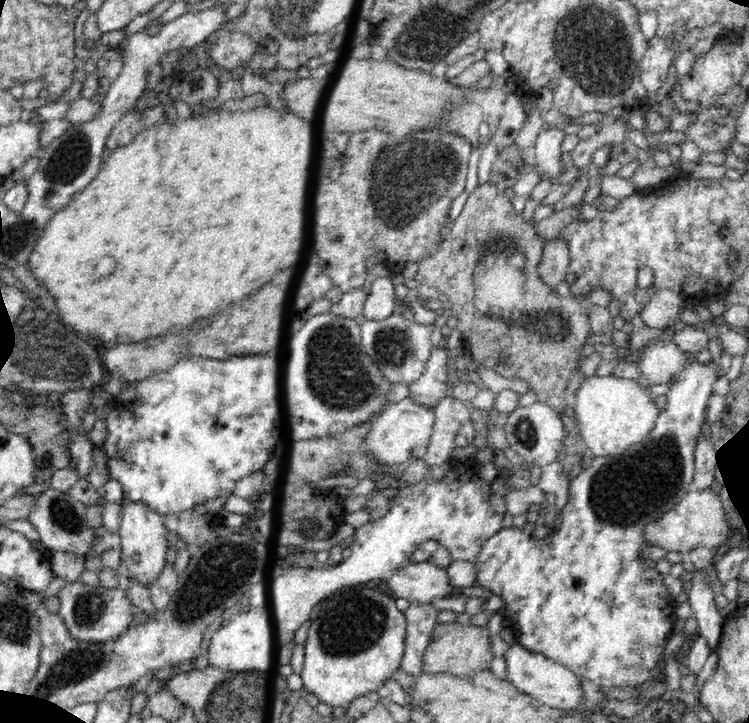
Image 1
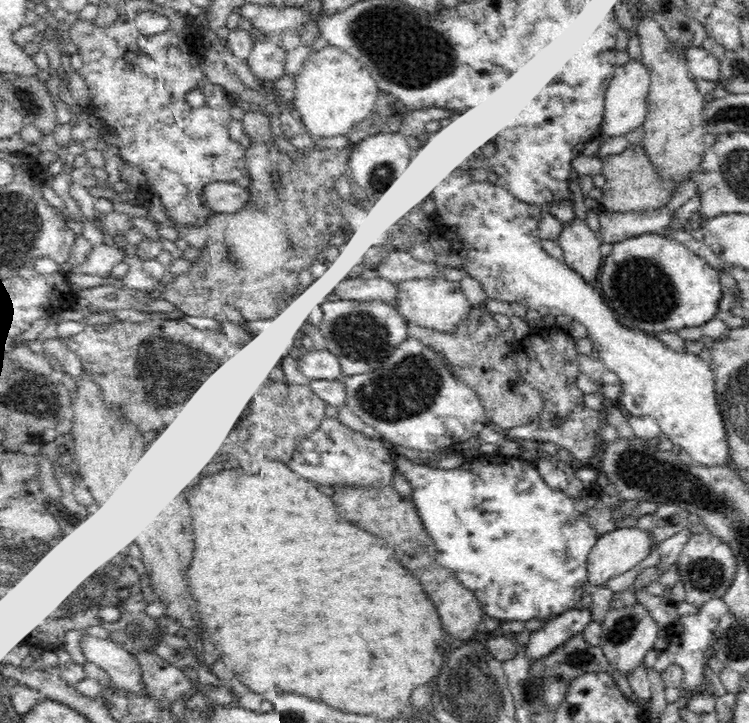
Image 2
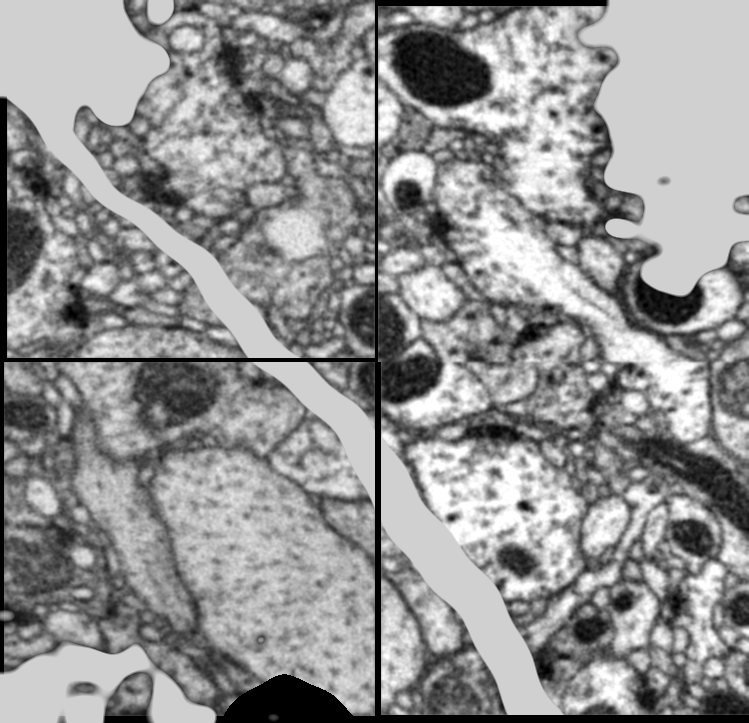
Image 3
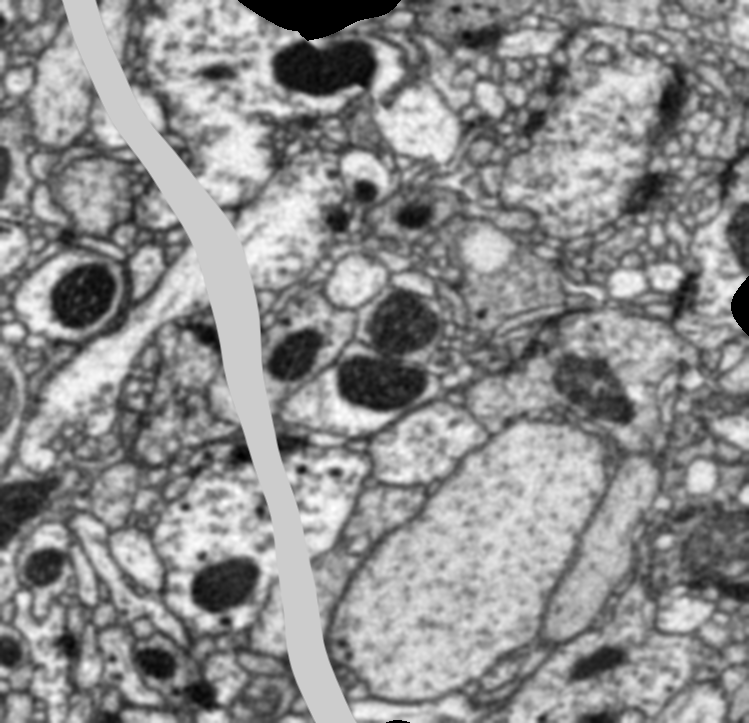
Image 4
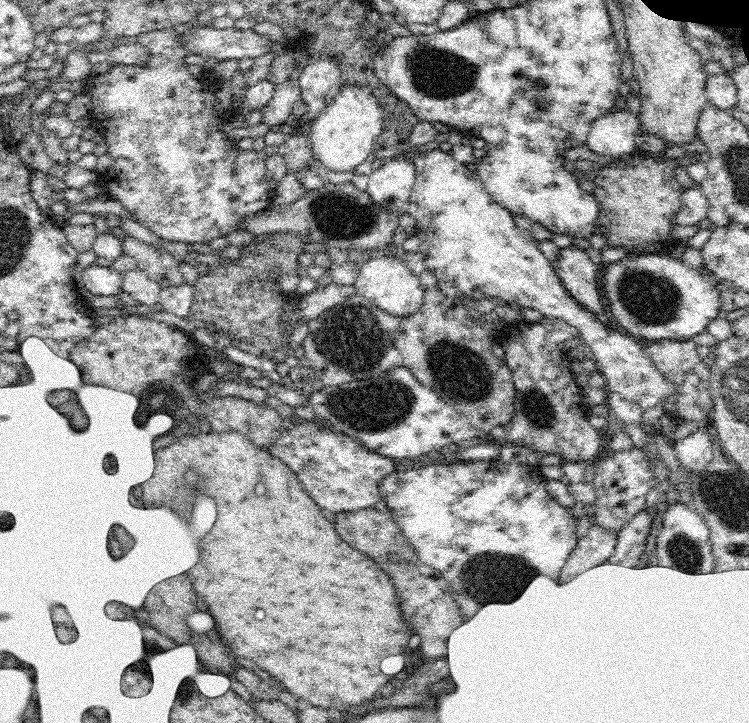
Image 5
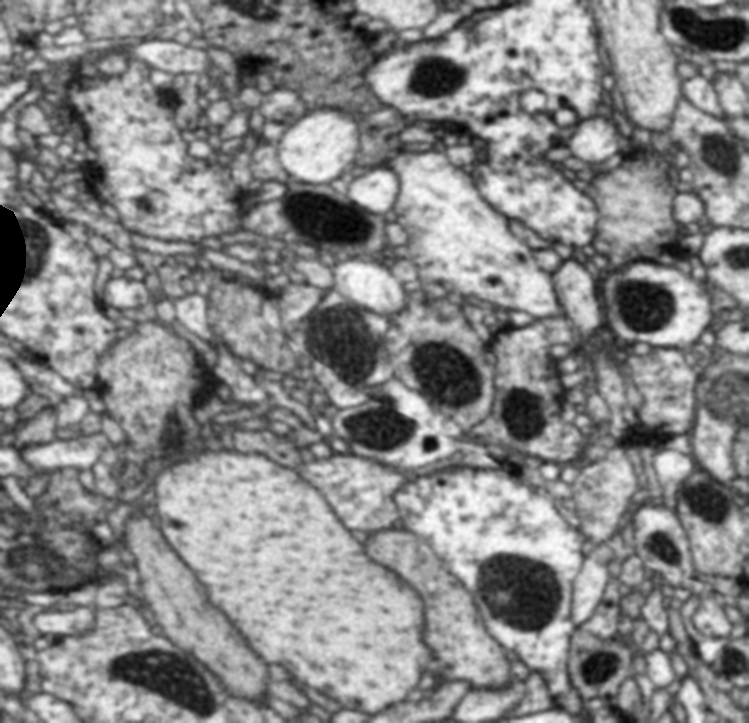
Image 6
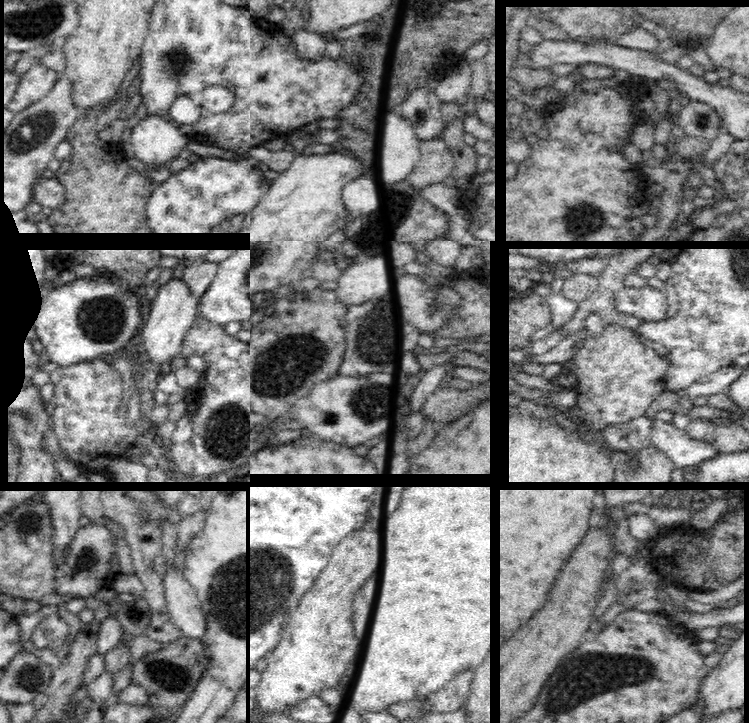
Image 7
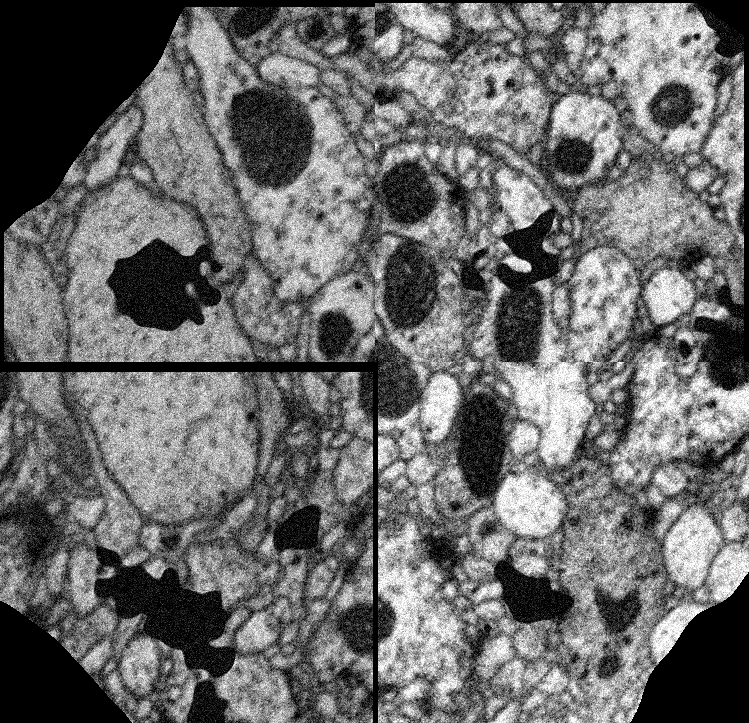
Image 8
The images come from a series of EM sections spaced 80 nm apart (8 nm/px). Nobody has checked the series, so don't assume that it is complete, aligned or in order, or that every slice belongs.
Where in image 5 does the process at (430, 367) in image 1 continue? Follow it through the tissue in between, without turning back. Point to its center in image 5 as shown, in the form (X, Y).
(323, 298)

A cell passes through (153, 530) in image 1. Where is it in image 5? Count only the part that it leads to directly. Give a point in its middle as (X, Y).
(597, 547)

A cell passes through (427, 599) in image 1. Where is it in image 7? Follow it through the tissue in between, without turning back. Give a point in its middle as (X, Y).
(170, 315)

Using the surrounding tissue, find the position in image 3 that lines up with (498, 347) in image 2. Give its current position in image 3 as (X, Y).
(499, 340)

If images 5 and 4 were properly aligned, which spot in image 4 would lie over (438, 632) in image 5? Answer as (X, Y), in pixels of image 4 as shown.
(279, 638)

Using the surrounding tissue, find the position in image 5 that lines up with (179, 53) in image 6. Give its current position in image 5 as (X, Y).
(218, 42)

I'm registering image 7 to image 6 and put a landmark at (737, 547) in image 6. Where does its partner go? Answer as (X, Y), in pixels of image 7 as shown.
(1, 567)

